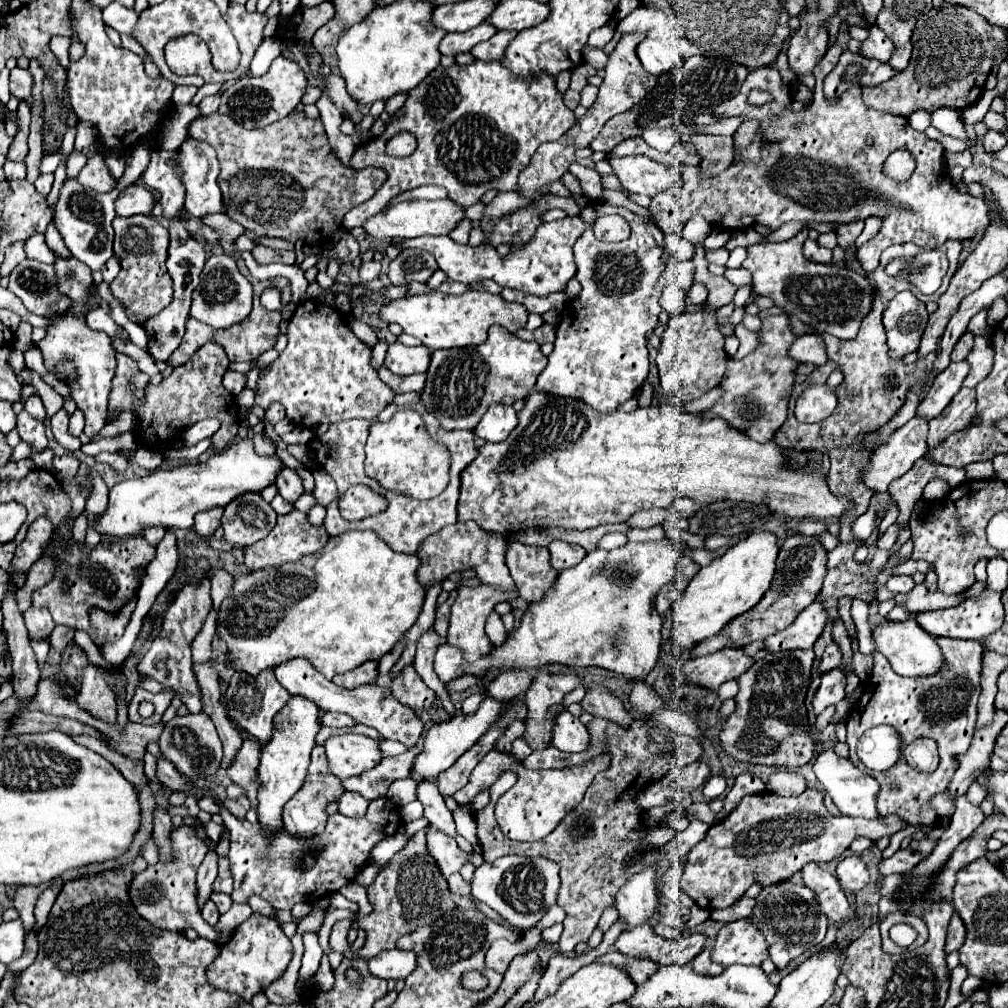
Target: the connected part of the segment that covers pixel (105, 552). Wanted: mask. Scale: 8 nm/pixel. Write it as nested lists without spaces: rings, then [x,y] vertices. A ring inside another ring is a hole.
[[[136,536],[136,538],[124,540],[124,542],[102,540],[92,550],[88,550],[86,546],[78,548],[78,546],[74,546],[74,542],[70,542],[64,548],[56,548],[56,554],[60,558],[60,564],[54,574],[54,580],[50,584],[46,584],[44,588],[38,588],[32,594],[32,606],[50,608],[56,625],[82,628],[96,642],[96,636],[92,634],[92,628],[88,624],[88,608],[98,606],[108,612],[118,612],[132,598],[136,586],[140,586],[140,582],[136,582],[134,570],[146,568],[150,564],[150,560],[154,558],[156,548],[150,546],[146,542],[146,538]],[[78,568],[80,568],[80,574],[78,574]],[[64,578],[68,578],[68,584],[70,584],[68,596],[62,596],[62,592],[60,592]]]

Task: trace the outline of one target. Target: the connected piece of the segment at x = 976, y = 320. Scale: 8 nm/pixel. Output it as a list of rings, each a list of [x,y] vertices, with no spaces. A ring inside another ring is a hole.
[[[980,310],[976,316],[972,316],[972,320],[968,324],[968,330],[972,330],[972,334],[978,336],[984,330],[984,326],[986,326],[986,310]]]

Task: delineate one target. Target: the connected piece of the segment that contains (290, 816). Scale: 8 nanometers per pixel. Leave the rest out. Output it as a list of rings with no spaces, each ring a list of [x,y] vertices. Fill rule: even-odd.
[[[316,745],[311,753],[310,768],[308,768],[308,778],[304,782],[304,786],[294,794],[292,800],[286,802],[283,808],[283,822],[289,833],[301,833],[299,837],[313,837],[321,834],[327,824],[328,814],[326,814],[326,806],[332,800],[338,800],[344,794],[344,786],[342,780],[338,780],[332,772],[329,771],[329,762],[326,758],[324,746]]]

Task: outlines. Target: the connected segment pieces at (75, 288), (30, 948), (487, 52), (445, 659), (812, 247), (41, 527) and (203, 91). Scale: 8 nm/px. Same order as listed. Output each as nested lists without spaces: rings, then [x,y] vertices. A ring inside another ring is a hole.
[[[54,254],[54,270],[56,270],[56,282],[60,282],[60,290],[72,298],[72,302],[84,302],[84,298],[90,300],[90,286],[92,286],[92,270],[84,266],[78,258],[62,258]]]
[[[30,930],[28,936],[26,936],[26,950],[24,950],[22,958],[20,958],[18,962],[10,964],[8,970],[18,970],[18,972],[22,972],[24,968],[28,968],[28,966],[34,962],[36,954],[38,954],[38,932],[36,932],[36,930]]]
[[[508,30],[496,32],[490,40],[476,44],[472,50],[472,56],[480,58],[480,60],[500,60],[504,56],[508,42],[512,42],[512,36],[516,36],[516,34],[512,34]]]
[[[446,642],[438,646],[436,658],[434,658],[434,672],[442,682],[450,682],[458,676],[462,676],[462,656],[460,650],[454,646],[448,646]]]
[[[806,238],[804,242],[804,256],[810,260],[810,262],[830,262],[832,260],[832,250],[830,248],[822,248],[816,240],[812,238]]]
[[[40,516],[32,522],[24,542],[16,548],[16,554],[12,560],[12,572],[14,574],[26,574],[30,570],[30,566],[42,556],[44,546],[50,542],[52,530],[54,530],[54,526],[52,526],[50,518]]]
[[[222,83],[204,84],[201,88],[198,89],[196,95],[193,97],[192,104],[198,105],[205,96],[217,94],[220,91],[221,87]]]

